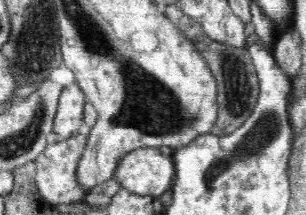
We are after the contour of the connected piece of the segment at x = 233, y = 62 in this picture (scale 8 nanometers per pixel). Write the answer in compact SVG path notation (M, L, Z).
M189 27L184 33L194 42L217 82L218 116L210 132L220 136L238 130L244 124L244 120L252 114L259 95L259 80L248 47L234 49L232 46L216 42L202 30L198 30L198 27L194 31Z

